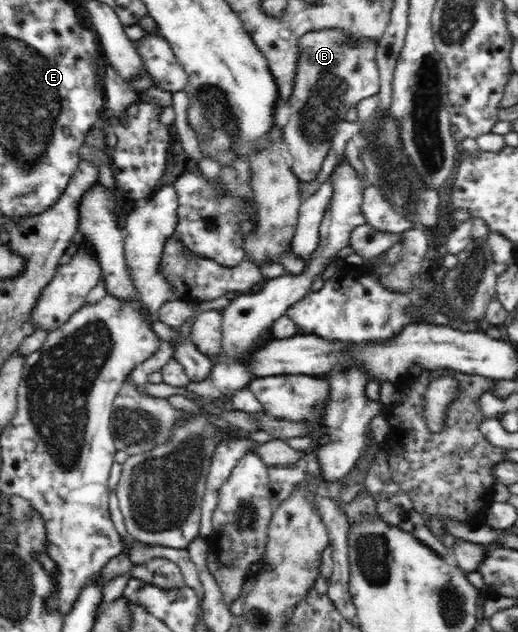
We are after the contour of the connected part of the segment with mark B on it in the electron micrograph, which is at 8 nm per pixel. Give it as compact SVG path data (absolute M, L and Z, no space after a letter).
M324 29L308 31L305 35L302 35L299 38L298 46L300 46L300 54L302 54L302 56L300 56L300 60L297 60L297 73L295 74L293 90L291 92L292 98L290 98L288 102L290 117L288 123L282 128L282 131L284 144L286 145L286 147L288 147L288 153L290 153L291 156L291 167L293 173L301 180L301 182L310 182L311 180L314 180L314 178L316 178L318 174L320 174L322 162L324 162L324 158L326 158L326 155L328 154L328 144L331 142L332 136L335 134L335 130L332 130L332 124L338 124L340 120L344 120L344 114L346 114L346 110L348 110L348 108L350 108L352 104L357 105L361 100L378 94L381 85L381 78L378 74L377 62L374 61L377 47L374 47L373 42L366 42L366 45L364 46L353 46L353 38L346 38L342 29Z

